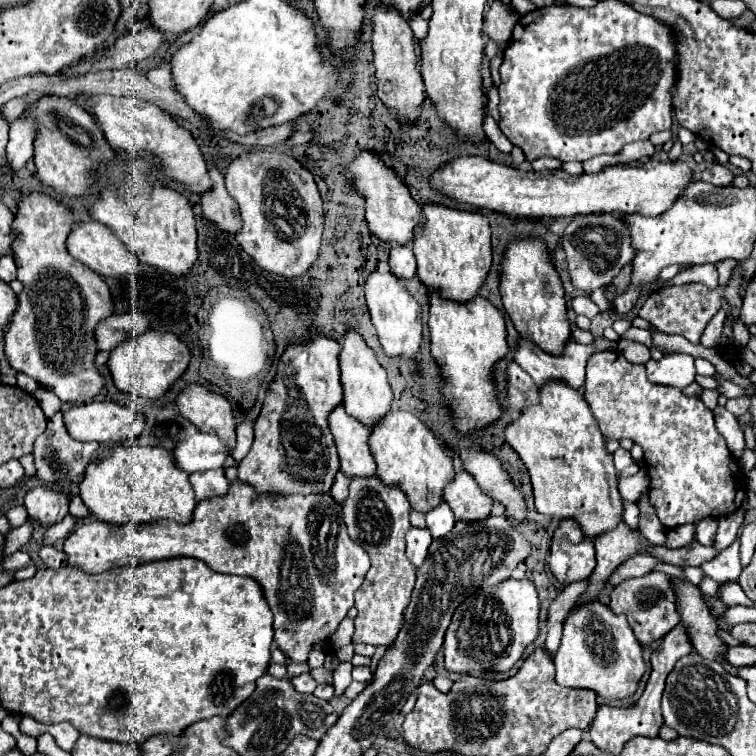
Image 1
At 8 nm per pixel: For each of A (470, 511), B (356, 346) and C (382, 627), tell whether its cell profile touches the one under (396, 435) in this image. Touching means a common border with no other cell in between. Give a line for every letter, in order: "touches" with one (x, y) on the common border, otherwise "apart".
A: touches (445, 485)
B: touches (383, 417)
C: touches (397, 485)

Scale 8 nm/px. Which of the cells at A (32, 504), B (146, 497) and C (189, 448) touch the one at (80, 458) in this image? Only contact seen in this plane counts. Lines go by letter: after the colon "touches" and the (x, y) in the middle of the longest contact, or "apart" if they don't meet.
A: touches (58, 489)
B: touches (85, 468)
C: apart

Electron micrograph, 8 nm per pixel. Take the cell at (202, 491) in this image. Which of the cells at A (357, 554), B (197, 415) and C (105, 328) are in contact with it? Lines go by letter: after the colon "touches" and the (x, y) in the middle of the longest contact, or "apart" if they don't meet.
A: touches (216, 495)
B: apart
C: apart

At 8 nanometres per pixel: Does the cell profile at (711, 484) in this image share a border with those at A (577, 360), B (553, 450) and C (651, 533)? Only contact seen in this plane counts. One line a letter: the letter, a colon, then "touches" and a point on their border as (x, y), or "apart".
A: touches (588, 359)
B: touches (593, 414)
C: touches (656, 513)

